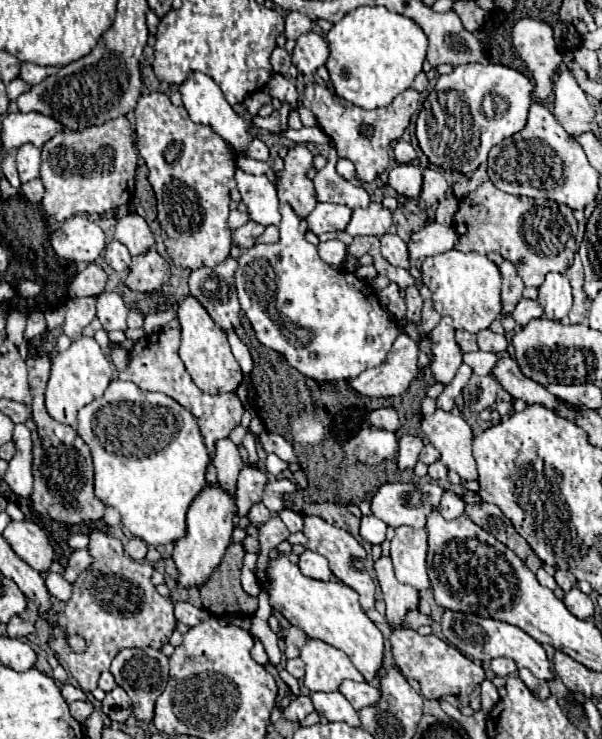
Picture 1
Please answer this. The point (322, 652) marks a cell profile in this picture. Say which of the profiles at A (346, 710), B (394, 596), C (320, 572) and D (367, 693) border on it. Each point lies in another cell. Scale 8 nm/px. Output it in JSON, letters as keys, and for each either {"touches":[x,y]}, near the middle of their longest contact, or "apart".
{"A":{"touches":[324,691]},"B":"apart","C":"apart","D":{"touches":[351,679]}}

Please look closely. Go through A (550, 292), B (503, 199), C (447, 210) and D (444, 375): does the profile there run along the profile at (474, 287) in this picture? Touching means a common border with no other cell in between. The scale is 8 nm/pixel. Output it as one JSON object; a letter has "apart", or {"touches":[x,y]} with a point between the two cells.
{"A":"apart","B":{"touches":[470,251]},"C":"apart","D":{"touches":[452,321]}}

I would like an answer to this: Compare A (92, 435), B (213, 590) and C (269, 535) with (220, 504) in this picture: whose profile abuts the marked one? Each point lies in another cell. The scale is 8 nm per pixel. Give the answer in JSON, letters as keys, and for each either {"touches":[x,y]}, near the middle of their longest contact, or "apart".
{"A":{"touches":[187,510]},"B":{"touches":[217,566]},"C":"apart"}

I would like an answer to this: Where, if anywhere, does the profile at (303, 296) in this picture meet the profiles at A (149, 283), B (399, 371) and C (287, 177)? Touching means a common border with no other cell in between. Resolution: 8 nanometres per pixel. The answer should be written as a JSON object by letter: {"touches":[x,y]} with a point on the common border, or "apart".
{"A":"apart","B":{"touches":[379,362]},"C":{"touches":[292,208]}}

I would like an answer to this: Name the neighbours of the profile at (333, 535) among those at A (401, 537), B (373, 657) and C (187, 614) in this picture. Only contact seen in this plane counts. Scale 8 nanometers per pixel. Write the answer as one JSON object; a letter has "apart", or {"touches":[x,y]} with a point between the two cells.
{"A":"apart","B":{"touches":[357,595]},"C":"apart"}

